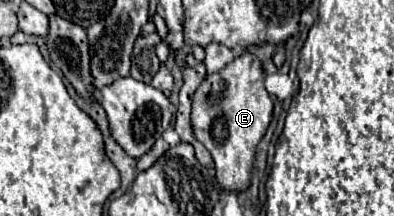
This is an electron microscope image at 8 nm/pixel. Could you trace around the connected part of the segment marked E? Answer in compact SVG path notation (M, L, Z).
M243 52L221 72L209 74L193 94L191 126L193 136L211 152L217 172L217 182L225 192L247 190L255 162L255 148L263 138L273 112L273 100L263 86L261 62Z

